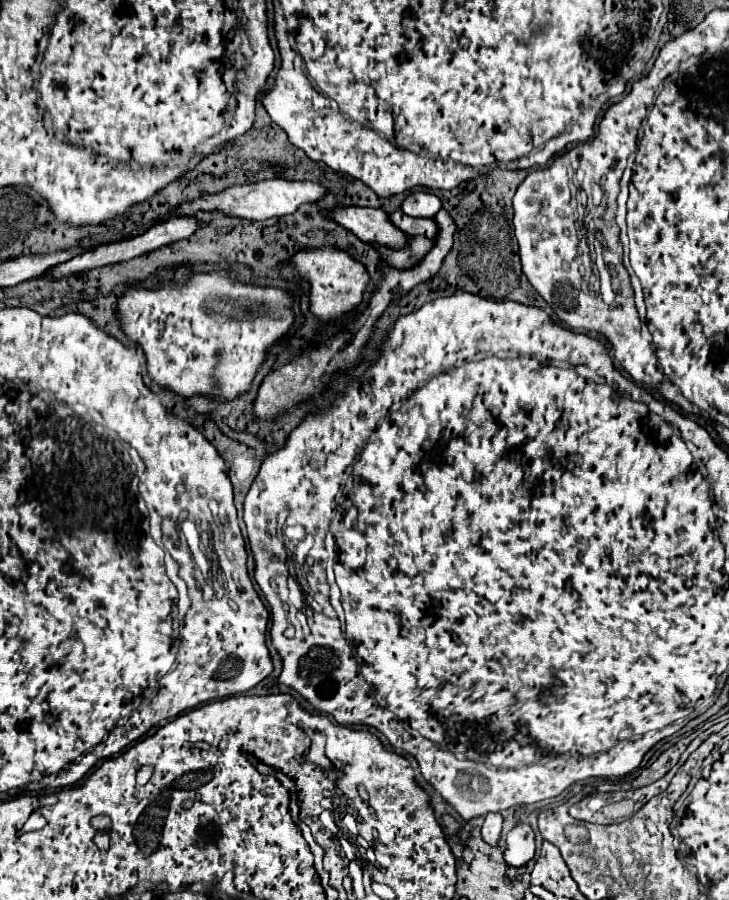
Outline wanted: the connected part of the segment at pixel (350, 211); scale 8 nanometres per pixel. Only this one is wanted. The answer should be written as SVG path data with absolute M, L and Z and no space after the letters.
M334 208L328 212L330 220L352 232L364 242L378 242L390 248L404 248L408 236L390 226L390 218L386 218L384 210L378 208Z

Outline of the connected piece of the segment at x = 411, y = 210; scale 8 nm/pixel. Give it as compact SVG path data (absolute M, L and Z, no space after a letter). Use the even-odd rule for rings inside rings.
M414 192L414 194L404 198L400 208L408 216L432 218L442 206L440 206L440 200L434 194L430 194L430 192Z

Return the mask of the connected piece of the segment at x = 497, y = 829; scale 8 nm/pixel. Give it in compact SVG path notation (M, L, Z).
M488 814L482 826L482 838L490 846L498 846L502 832L502 816L500 814Z

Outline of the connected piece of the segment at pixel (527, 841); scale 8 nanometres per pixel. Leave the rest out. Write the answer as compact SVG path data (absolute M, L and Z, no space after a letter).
M518 824L508 832L504 858L510 866L516 868L534 858L534 832L528 824Z

